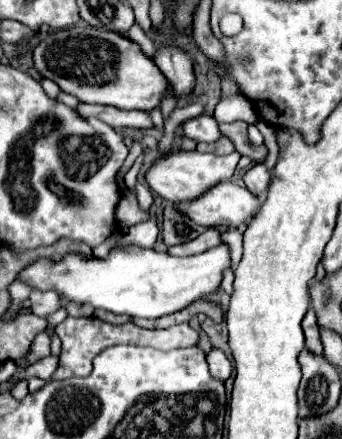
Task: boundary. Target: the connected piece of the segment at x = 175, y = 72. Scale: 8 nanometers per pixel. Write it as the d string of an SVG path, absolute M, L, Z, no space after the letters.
M176 46L160 48L156 52L154 62L160 68L160 72L166 76L166 80L172 84L176 98L186 98L192 94L196 78L192 70L192 60L186 52L182 52Z

